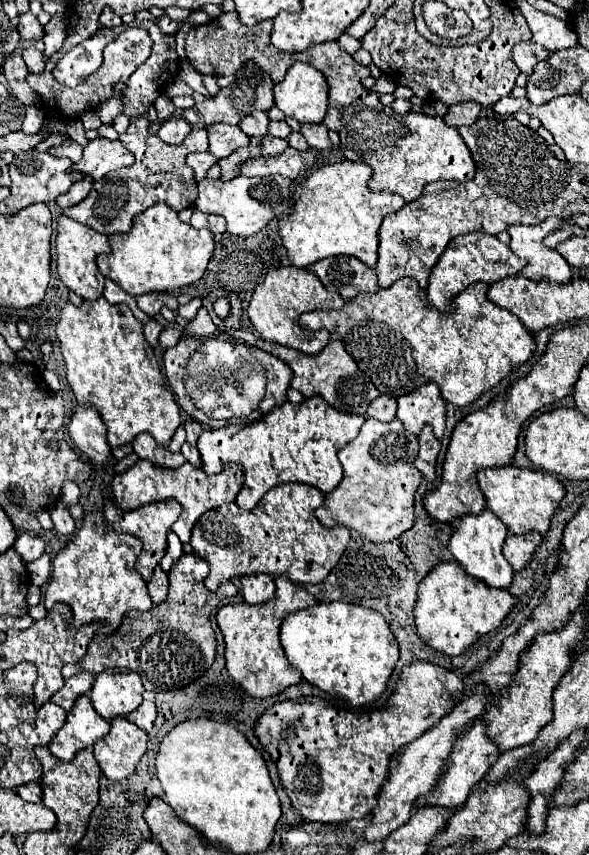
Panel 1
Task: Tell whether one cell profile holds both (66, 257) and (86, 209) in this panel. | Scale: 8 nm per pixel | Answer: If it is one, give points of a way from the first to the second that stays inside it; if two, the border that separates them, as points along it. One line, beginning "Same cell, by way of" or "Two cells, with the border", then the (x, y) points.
Two cells, with the border (63, 215), (81, 224), (85, 224), (85, 226), (93, 228), (95, 232), (108, 237)

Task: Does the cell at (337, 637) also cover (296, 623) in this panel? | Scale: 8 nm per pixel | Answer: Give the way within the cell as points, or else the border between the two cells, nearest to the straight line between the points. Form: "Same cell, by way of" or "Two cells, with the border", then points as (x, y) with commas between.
Same cell, by way of (313, 638)

